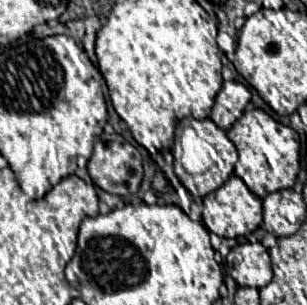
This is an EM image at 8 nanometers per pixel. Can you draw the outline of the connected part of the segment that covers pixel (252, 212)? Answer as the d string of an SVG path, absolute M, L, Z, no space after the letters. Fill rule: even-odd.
M231 175L217 191L213 191L203 198L203 223L219 237L247 237L255 231L263 221L263 207L261 199L249 191L241 177Z

